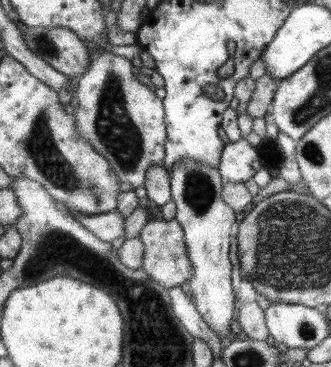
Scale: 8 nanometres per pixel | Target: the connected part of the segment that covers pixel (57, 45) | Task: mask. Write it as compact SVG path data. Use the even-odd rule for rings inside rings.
M21 25L24 44L32 54L42 57L52 68L69 78L82 76L93 58L84 40L64 27L32 27Z

